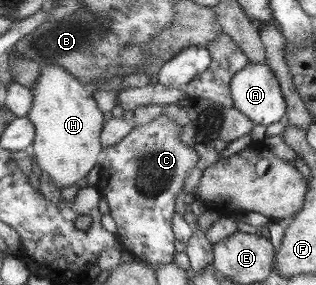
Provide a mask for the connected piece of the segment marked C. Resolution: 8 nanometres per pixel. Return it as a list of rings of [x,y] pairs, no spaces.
[[[164,111],[155,120],[132,127],[123,139],[103,149],[99,178],[94,185],[107,202],[120,245],[149,266],[163,266],[173,259],[173,203],[183,179],[199,160],[197,152],[181,142],[180,133],[181,126],[174,116]]]

